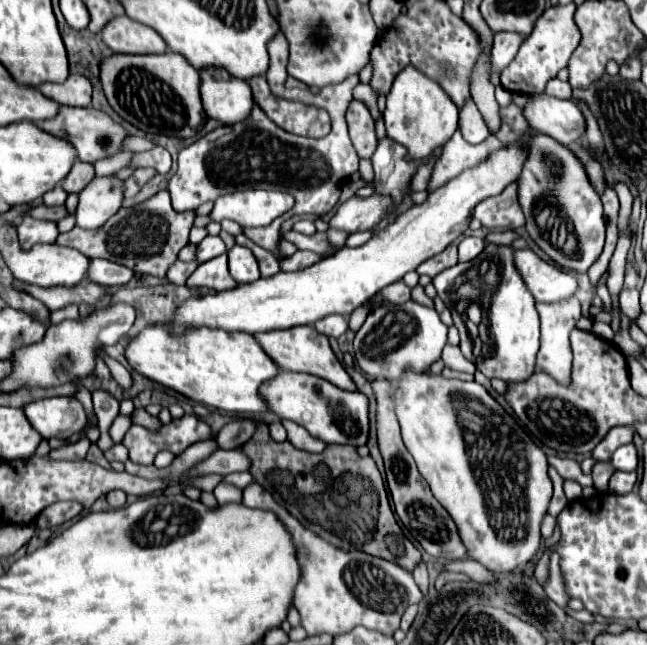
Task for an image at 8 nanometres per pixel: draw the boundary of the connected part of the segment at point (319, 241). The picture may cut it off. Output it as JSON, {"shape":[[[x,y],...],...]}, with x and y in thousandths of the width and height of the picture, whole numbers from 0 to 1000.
{"shape":[[[448,357],[448,360],[439,363],[439,369],[448,372],[448,375],[454,375],[467,388],[482,388],[482,391],[495,394],[498,400],[507,400],[507,397],[513,397],[519,391],[516,381],[510,381],[510,375],[507,375],[507,369],[504,369],[501,360],[488,360],[482,366],[470,366],[470,363],[461,363],[461,360]]]}

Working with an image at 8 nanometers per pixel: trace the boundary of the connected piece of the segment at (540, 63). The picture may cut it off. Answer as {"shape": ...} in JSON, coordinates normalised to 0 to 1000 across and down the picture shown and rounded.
{"shape":[[[887,6],[878,9],[850,9],[832,31],[828,40],[822,47],[822,53],[810,62],[810,68],[804,71],[798,90],[776,109],[776,133],[785,143],[801,143],[801,146],[835,146],[844,136],[844,127],[859,121],[862,109],[878,102],[878,93],[884,87],[884,81],[893,74],[896,68],[896,47],[887,34]]]}

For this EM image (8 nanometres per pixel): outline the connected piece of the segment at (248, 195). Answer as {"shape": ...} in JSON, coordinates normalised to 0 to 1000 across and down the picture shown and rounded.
{"shape":[[[380,295],[340,304],[328,326],[331,344],[343,344],[346,338],[368,344],[377,353],[414,350],[423,338],[451,322],[451,304],[439,298],[414,298],[414,295]]]}

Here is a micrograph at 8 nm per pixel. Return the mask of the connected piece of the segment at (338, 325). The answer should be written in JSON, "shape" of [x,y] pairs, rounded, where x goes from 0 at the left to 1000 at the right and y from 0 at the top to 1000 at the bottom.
{"shape":[[[513,487],[513,490],[504,490],[504,493],[498,493],[495,499],[488,499],[485,509],[495,512],[495,518],[501,518],[501,521],[507,521],[507,524],[510,524],[510,521],[522,524],[522,521],[529,521],[529,518],[538,512],[538,499],[535,499],[535,493],[526,490],[526,487]]]}

